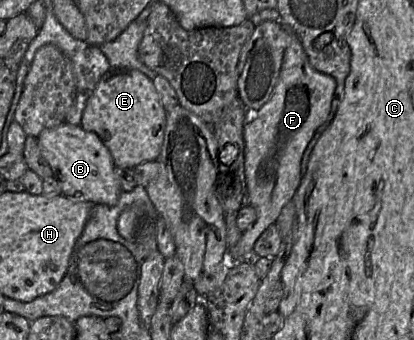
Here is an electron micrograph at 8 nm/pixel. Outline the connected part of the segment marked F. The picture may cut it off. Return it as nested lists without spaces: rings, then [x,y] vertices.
[[[290,32],[278,81],[270,99],[257,116],[244,125],[244,170],[247,204],[255,208],[257,218],[228,251],[229,264],[251,261],[254,244],[274,224],[282,208],[293,198],[301,182],[301,160],[315,131],[325,123],[331,109],[336,82],[310,64],[299,39]]]

